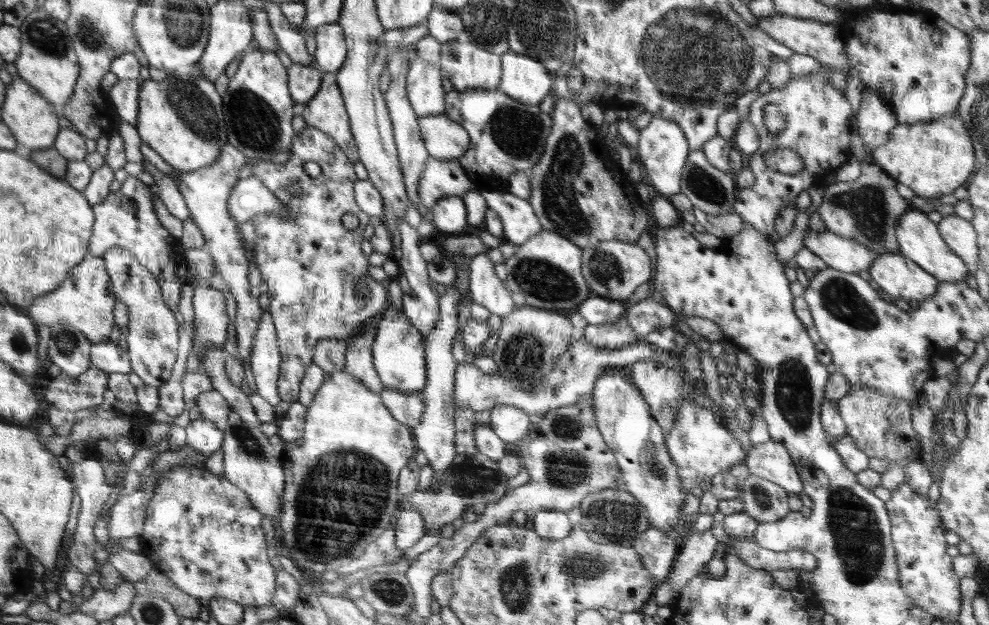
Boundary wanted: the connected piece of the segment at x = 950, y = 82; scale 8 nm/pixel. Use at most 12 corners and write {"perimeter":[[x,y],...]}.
{"perimeter":[[856,9],[851,69],[900,124],[959,107],[969,36],[927,11]]}

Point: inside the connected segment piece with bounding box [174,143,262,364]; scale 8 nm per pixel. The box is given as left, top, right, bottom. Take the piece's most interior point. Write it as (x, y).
(206, 191)

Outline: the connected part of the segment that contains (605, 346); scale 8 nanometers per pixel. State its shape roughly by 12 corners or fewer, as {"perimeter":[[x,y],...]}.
{"perimeter":[[625,314],[588,324],[579,336],[592,348],[622,349],[640,339]]}

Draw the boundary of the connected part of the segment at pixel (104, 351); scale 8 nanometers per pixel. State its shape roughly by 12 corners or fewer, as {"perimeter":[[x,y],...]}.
{"perimeter":[[110,340],[92,346],[91,368],[133,372],[127,352]]}

